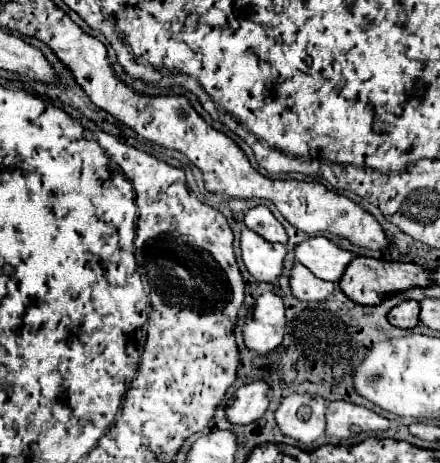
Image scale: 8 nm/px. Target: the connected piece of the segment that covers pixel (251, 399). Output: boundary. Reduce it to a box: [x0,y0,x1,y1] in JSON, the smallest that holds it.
[226,381,268,425]

